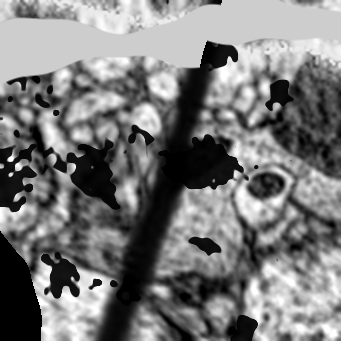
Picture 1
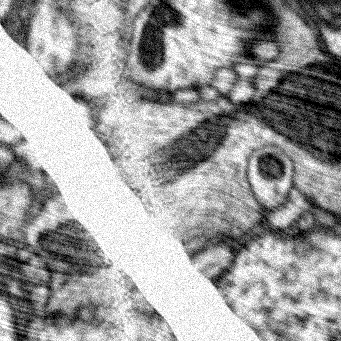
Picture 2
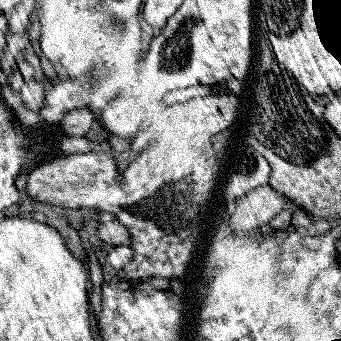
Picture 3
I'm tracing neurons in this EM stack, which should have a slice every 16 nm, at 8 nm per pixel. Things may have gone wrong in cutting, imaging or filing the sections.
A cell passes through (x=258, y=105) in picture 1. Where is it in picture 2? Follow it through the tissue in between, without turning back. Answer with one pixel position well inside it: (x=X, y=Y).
(x=243, y=94)

